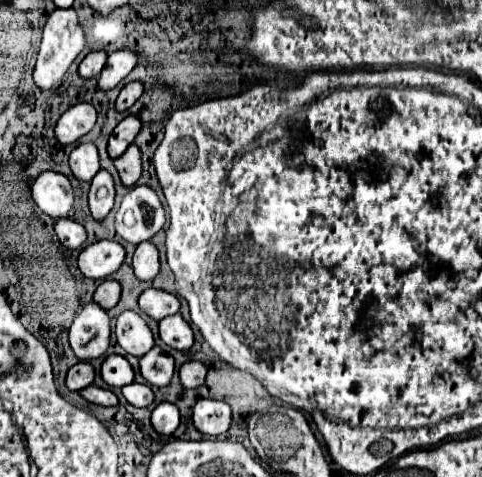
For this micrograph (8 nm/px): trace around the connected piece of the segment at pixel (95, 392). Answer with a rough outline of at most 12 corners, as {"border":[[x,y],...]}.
{"border":[[96,385],[80,391],[86,401],[96,405],[116,405],[112,391]]}

